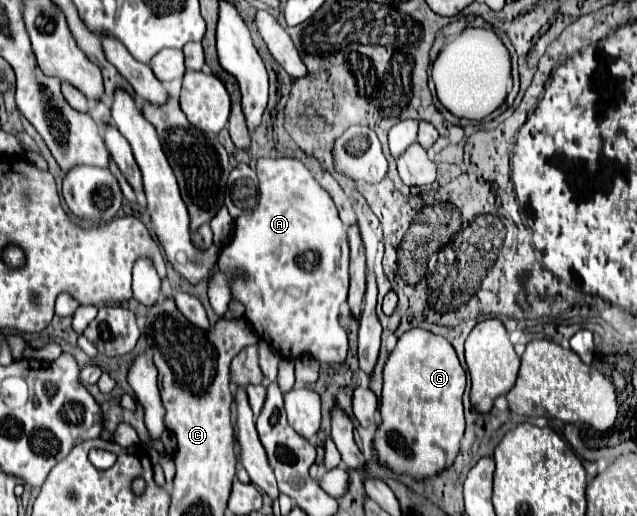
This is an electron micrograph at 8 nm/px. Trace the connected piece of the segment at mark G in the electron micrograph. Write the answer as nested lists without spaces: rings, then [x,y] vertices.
[[[411,329],[403,333],[383,369],[383,393],[379,403],[381,423],[373,437],[373,447],[377,451],[379,463],[393,473],[409,475],[415,481],[435,477],[445,467],[449,467],[459,453],[459,445],[465,431],[465,417],[461,403],[463,391],[465,391],[465,371],[457,359],[453,345],[445,337],[425,329]]]

